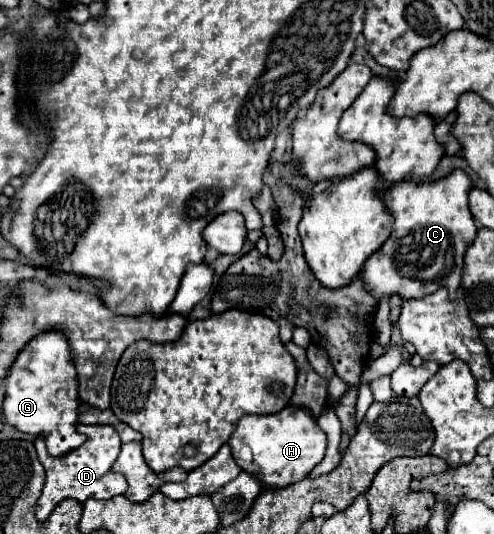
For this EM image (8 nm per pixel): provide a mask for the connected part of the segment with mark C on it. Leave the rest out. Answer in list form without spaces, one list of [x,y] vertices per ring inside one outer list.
[[[454,170],[450,176],[430,184],[398,182],[382,194],[384,206],[394,216],[394,230],[382,248],[366,260],[362,270],[364,286],[374,298],[400,296],[410,300],[424,298],[438,288],[458,290],[464,254],[478,232],[476,220],[468,210],[470,188],[466,172]]]

